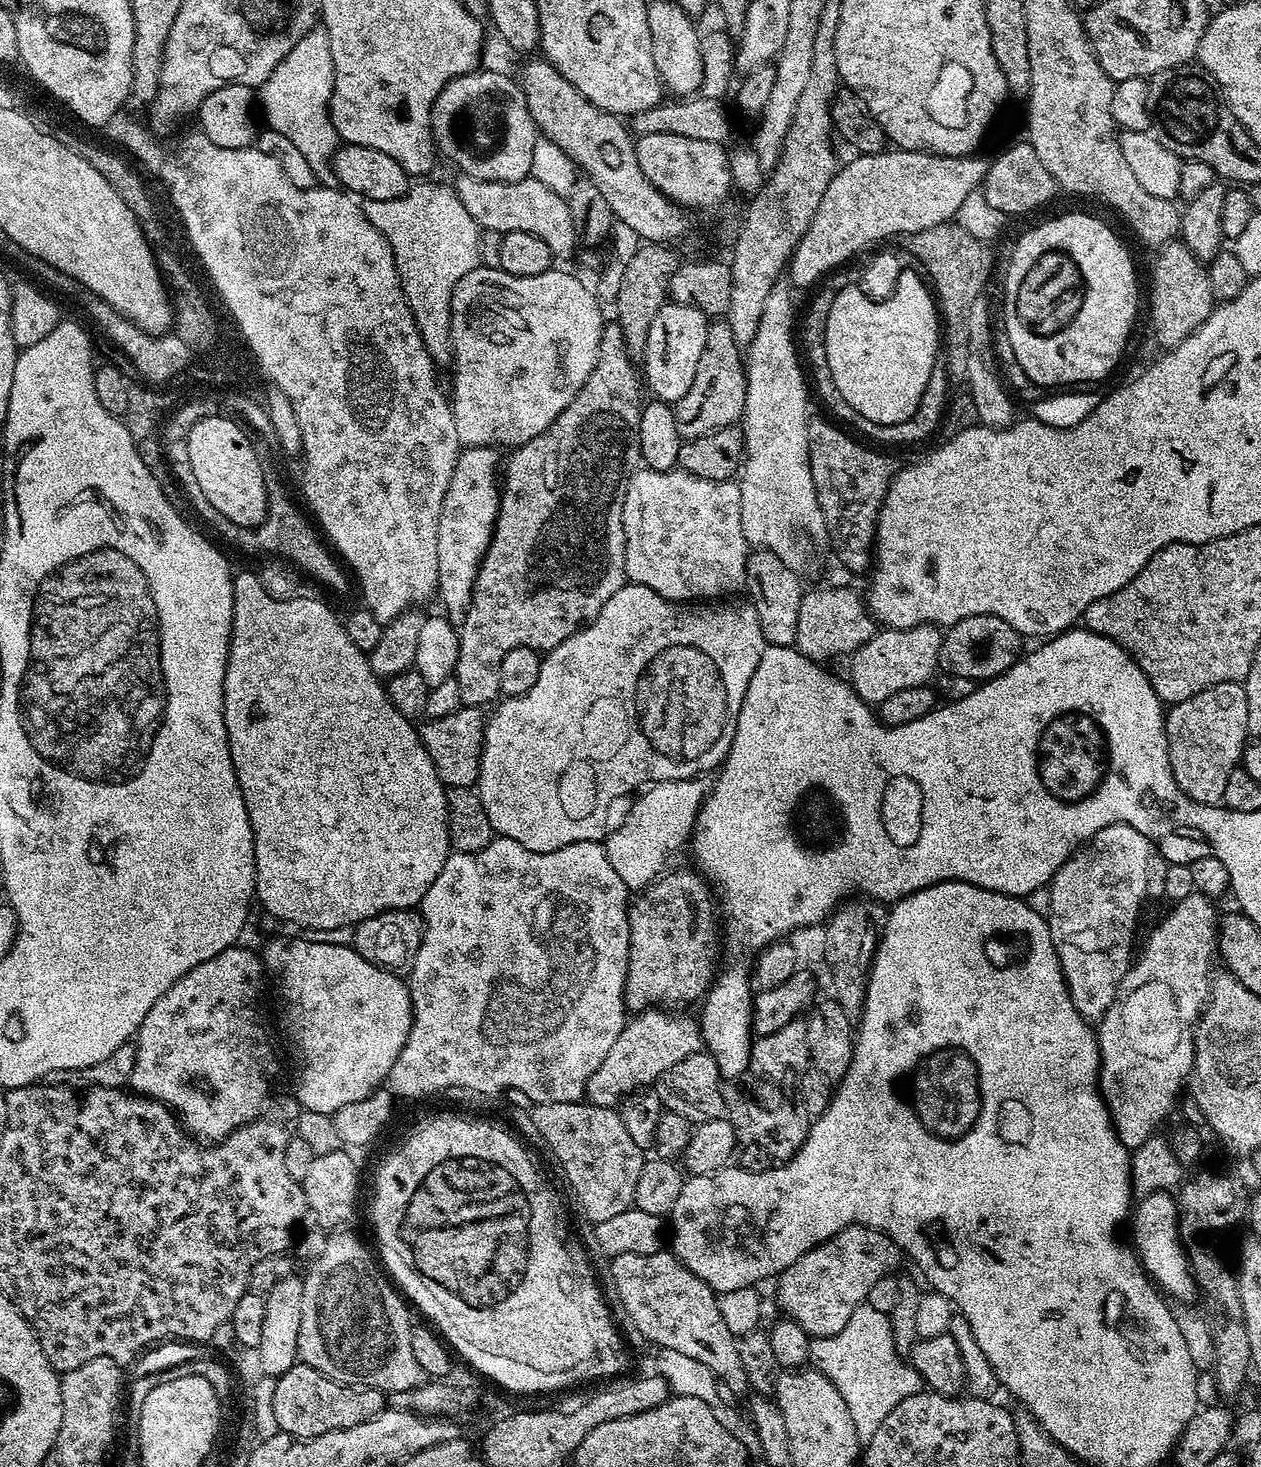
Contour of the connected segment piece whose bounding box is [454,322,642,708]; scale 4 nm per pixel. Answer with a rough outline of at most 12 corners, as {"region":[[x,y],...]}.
{"region":[[622,330],[502,464],[458,624],[461,705],[500,696],[626,583],[641,463]]}

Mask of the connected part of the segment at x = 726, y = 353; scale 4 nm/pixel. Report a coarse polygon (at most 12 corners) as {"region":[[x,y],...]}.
{"region":[[726,322],[709,323],[674,404],[684,440],[744,418],[748,373]]}

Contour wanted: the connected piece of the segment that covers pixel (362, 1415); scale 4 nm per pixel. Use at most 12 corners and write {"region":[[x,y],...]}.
{"region":[[299,1362],[275,1377],[279,1431],[299,1440],[358,1426],[386,1408]]}

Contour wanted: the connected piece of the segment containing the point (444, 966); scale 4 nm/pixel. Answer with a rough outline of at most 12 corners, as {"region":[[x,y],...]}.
{"region":[[496,836],[418,905],[387,1091],[583,1101],[626,1023],[603,843]]}

